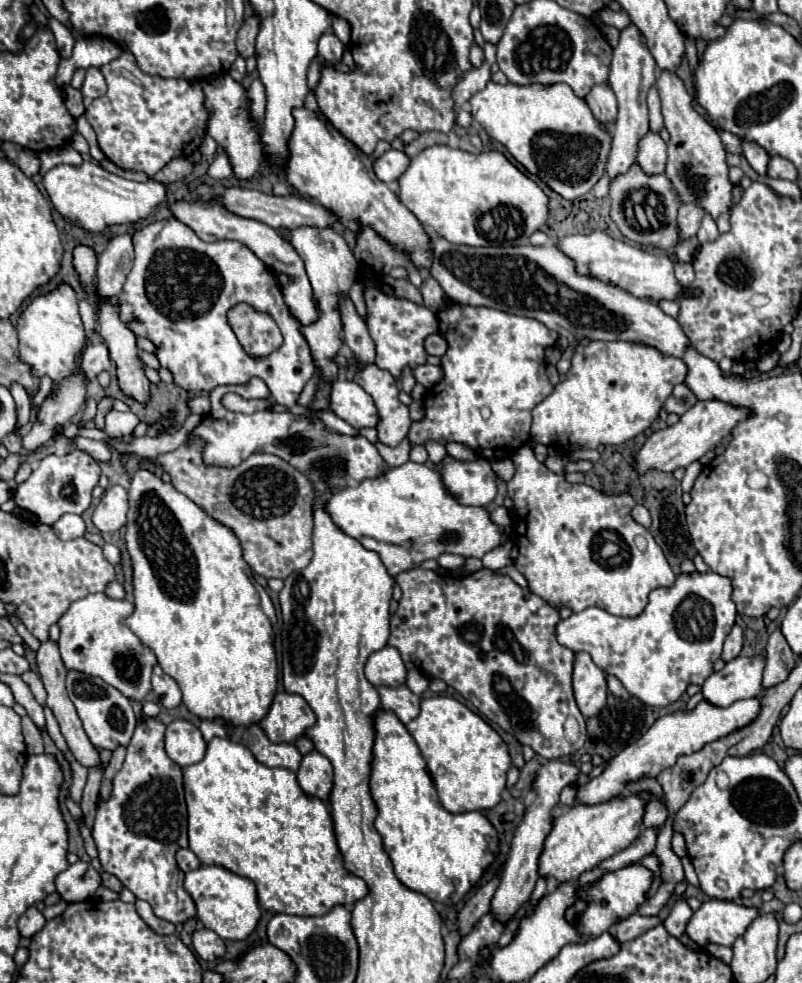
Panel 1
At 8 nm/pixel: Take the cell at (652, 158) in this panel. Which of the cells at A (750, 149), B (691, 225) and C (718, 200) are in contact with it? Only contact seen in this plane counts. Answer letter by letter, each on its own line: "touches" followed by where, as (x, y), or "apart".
A: apart
B: apart
C: touches (666, 156)

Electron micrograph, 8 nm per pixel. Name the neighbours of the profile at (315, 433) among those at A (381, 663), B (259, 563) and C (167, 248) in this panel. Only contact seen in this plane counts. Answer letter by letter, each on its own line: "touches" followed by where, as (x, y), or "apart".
A: apart
B: touches (246, 459)
C: touches (244, 382)

